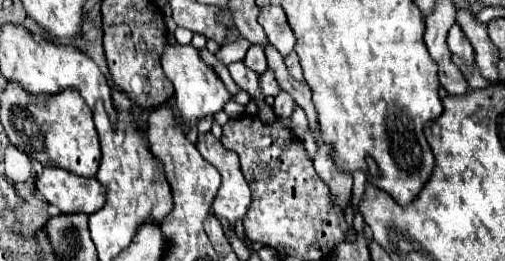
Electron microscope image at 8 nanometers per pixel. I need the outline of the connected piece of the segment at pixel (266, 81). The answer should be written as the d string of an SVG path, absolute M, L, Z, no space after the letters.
M267 69L267 71L261 75L261 91L263 91L265 95L273 95L273 97L281 91L279 83L275 81L275 73L273 73L271 69Z

